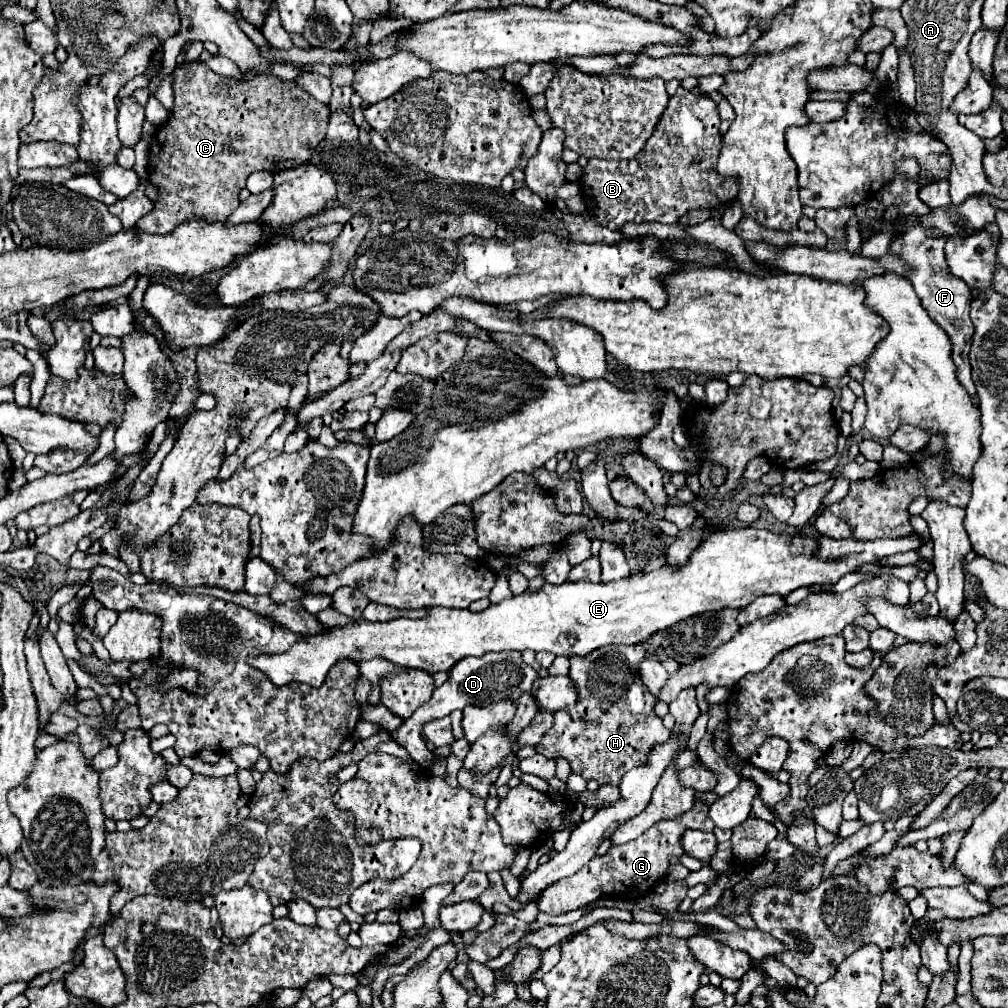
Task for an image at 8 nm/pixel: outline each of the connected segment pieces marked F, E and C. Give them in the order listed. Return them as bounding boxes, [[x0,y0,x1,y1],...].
[[890,215,978,401],[248,527,924,687],[136,61,328,233]]

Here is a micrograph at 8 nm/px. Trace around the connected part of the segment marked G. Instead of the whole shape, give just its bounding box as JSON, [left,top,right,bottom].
[538,793,714,915]

